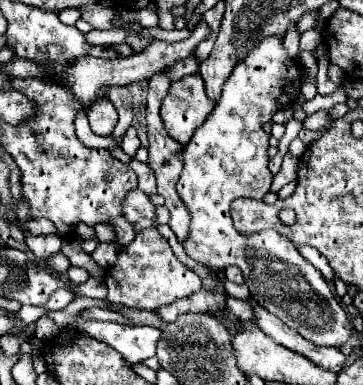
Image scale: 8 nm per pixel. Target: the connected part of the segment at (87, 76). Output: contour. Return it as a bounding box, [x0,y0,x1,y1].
[65,20,211,104]

